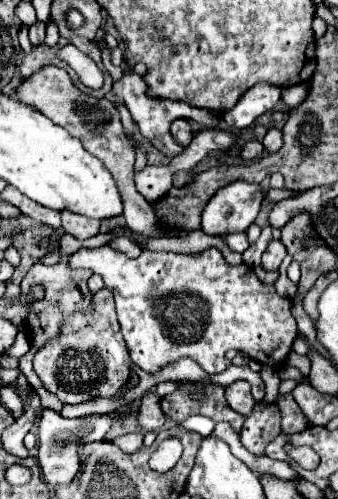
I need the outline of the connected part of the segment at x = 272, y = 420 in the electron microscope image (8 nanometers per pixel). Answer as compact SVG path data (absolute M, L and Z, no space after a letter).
M256 404L240 430L240 442L252 454L264 454L264 448L280 434L280 410L276 404Z

